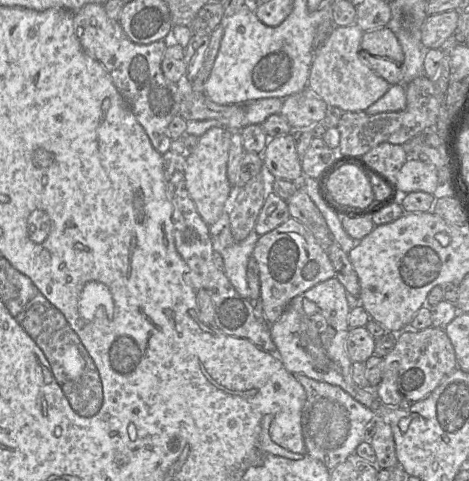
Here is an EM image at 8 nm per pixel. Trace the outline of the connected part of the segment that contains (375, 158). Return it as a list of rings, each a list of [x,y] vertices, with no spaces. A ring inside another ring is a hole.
[[[383,142],[361,156],[372,168],[396,182],[397,173],[408,159],[403,145]]]

